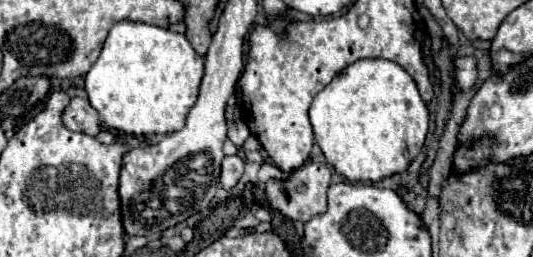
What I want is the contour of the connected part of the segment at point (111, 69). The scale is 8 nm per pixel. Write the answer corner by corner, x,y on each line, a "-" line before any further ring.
118,22
108,32
98,60
86,74
86,94
92,108
98,112
98,120
104,128
112,128
124,134
170,134
184,126
188,110
198,98
200,80
204,76
204,58
194,52
184,34
164,30
150,24

